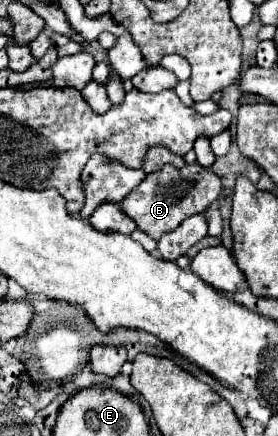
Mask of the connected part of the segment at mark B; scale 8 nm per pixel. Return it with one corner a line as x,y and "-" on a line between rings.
167,163
159,171
149,173
135,191
125,195
119,201
121,211
137,223
137,229
151,235
155,241
161,239
163,233
169,233
185,219
185,205
211,205
221,193
221,181
211,169
203,169
199,163
183,165
177,169

